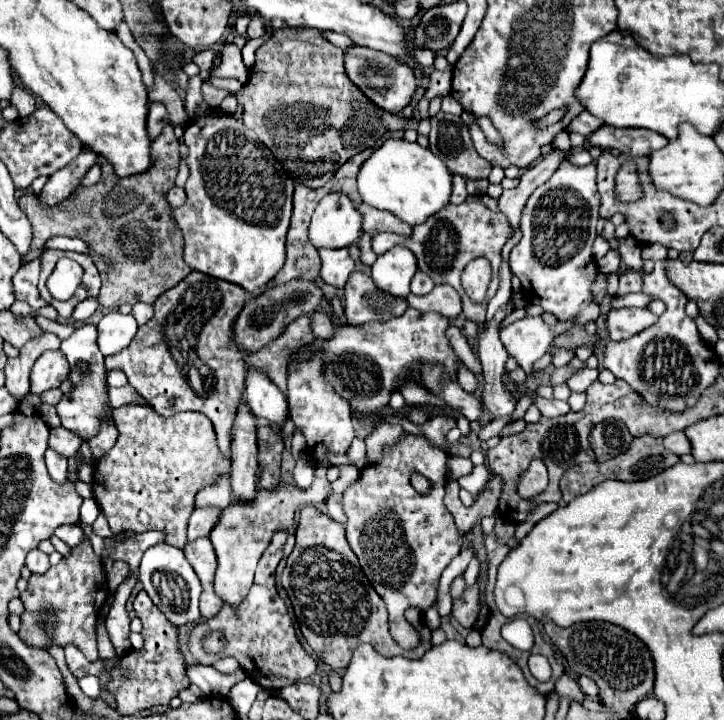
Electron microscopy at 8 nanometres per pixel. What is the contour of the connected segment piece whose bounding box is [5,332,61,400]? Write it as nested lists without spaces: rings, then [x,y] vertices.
[[[43,332],[41,336],[29,340],[21,350],[19,350],[19,356],[17,358],[9,358],[7,360],[7,366],[5,366],[5,374],[7,374],[7,380],[5,380],[5,386],[9,388],[11,394],[15,394],[19,400],[23,396],[29,394],[29,388],[31,388],[31,382],[29,382],[29,374],[31,374],[31,368],[35,364],[35,360],[45,352],[45,350],[57,350],[61,344],[61,340],[55,336],[55,334],[49,334],[49,332]]]

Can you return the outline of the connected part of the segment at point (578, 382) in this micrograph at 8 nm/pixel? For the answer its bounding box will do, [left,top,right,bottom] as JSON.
[567,370,599,392]

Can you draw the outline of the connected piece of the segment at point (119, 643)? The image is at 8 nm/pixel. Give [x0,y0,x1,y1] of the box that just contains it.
[105,572,137,656]

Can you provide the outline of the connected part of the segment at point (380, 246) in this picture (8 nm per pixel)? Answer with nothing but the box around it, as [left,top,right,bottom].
[373,196,513,324]

